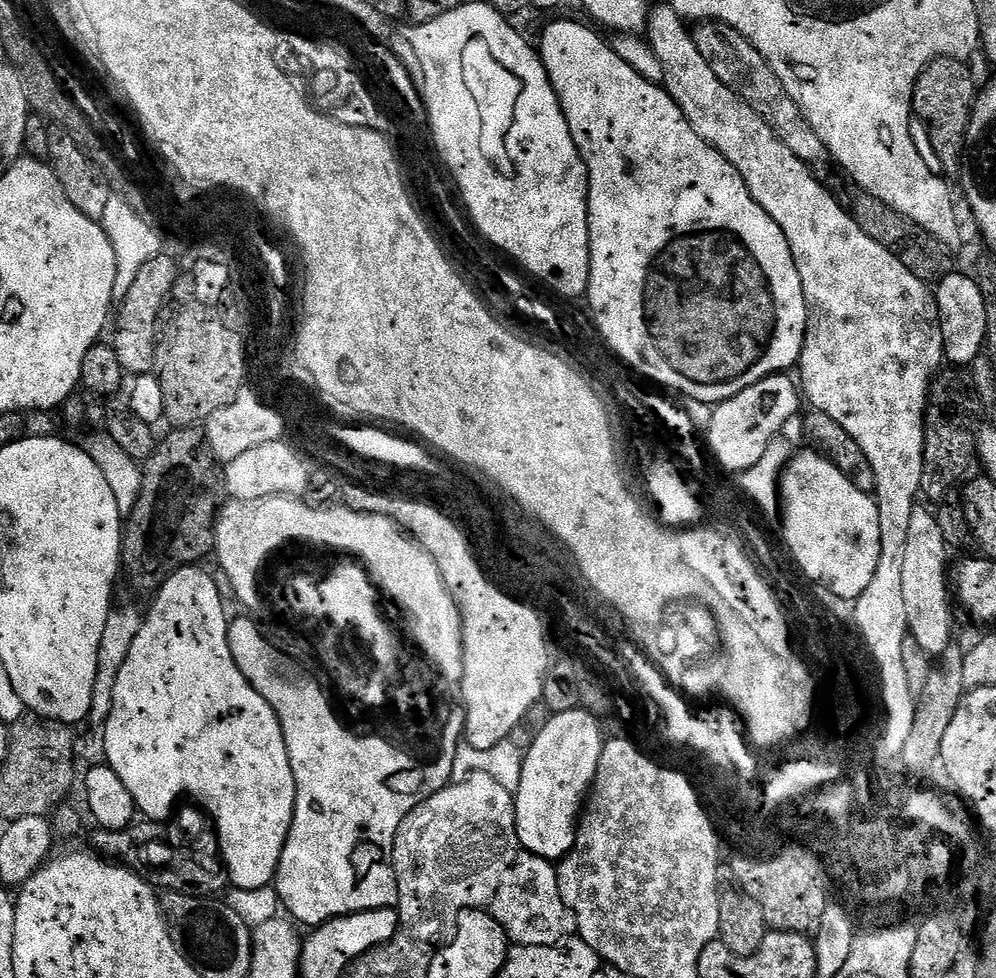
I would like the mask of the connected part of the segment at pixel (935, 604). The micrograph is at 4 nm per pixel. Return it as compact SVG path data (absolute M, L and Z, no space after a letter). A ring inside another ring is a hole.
M924 506L914 510L914 518L910 518L910 538L906 542L906 559L902 569L902 598L906 602L906 618L910 639L918 642L918 646L928 658L940 658L948 651L952 640L952 612L948 609L948 551L950 545L944 539L943 527L936 520L936 512L927 512Z

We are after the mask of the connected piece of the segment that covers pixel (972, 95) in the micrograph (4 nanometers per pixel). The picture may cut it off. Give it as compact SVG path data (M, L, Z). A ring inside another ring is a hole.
M937 56L922 70L912 95L912 111L928 123L928 140L932 143L932 152L940 159L945 173L958 171L960 160L962 164L966 152L972 107L978 95L976 80L968 66L962 60Z

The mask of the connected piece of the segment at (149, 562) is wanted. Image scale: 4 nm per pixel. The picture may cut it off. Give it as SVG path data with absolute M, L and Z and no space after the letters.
M199 427L177 428L159 441L148 460L143 461L142 490L134 510L122 528L122 572L140 592L155 594L179 568L199 565L213 555L216 546L216 517L229 499L224 469Z

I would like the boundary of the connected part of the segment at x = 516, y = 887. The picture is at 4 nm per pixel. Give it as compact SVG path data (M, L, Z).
M521 851L516 864L508 871L508 877L502 886L498 886L490 911L513 945L552 948L576 932L576 919L562 902L556 870L557 865L553 861Z

